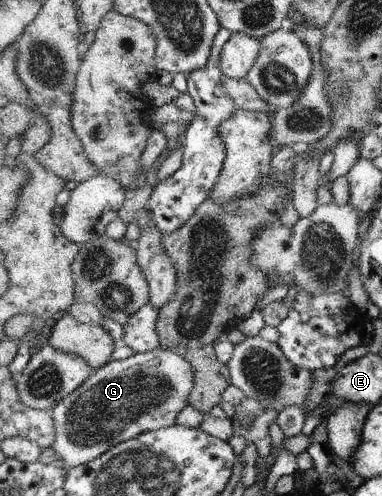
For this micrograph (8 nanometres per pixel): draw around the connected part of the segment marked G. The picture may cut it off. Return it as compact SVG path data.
M156 349L147 353L133 353L126 359L113 360L96 369L93 374L70 395L52 408L56 420L56 444L52 446L64 465L79 467L103 455L114 445L135 439L143 432L155 431L177 423L180 412L189 404L195 372L191 364L172 350Z

